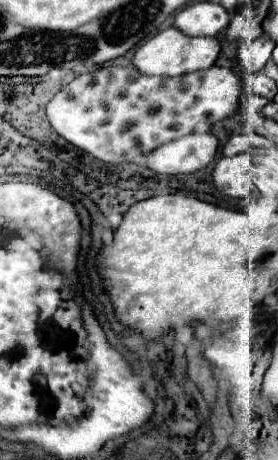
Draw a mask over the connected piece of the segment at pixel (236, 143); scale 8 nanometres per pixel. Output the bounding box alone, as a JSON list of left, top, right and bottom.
[223,134,251,156]

